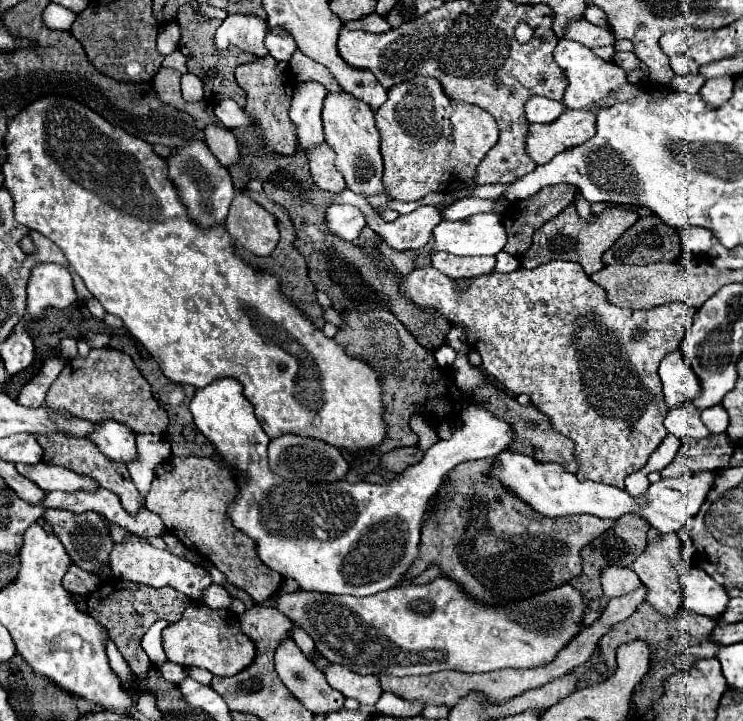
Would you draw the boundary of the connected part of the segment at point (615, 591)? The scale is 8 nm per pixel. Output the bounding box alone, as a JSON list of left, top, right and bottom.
[601,566,641,598]

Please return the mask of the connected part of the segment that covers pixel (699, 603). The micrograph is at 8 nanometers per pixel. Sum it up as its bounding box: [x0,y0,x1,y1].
[683,564,727,616]

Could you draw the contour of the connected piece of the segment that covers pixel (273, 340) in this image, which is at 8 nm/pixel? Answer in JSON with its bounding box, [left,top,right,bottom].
[1,96,385,454]

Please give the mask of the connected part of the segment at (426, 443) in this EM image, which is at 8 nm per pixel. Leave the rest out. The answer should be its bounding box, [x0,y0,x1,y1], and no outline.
[415,422,439,452]

